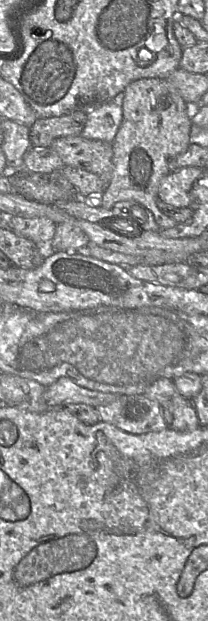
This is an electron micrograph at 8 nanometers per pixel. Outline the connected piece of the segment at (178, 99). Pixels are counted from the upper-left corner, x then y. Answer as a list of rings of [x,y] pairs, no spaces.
[[[142,78],[131,82],[120,100],[122,122],[112,141],[112,176],[97,201],[93,201],[106,209],[120,201],[136,201],[153,214],[161,230],[172,228],[177,222],[159,209],[157,194],[161,180],[170,172],[170,162],[191,144],[192,108],[167,79],[161,78]]]

